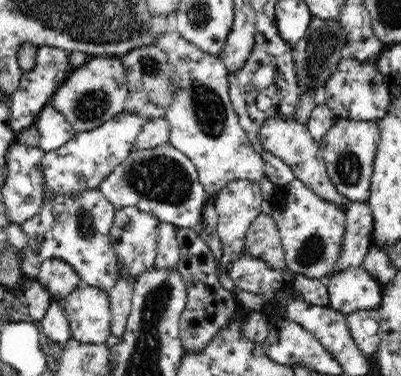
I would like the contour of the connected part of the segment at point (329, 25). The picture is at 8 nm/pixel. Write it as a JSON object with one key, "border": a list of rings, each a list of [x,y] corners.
{"border":[[[313,17],[306,35],[293,48],[295,71],[302,89],[317,90],[325,87],[332,73],[332,67],[342,59],[342,48],[347,44],[345,33],[338,19],[318,19]]]}

